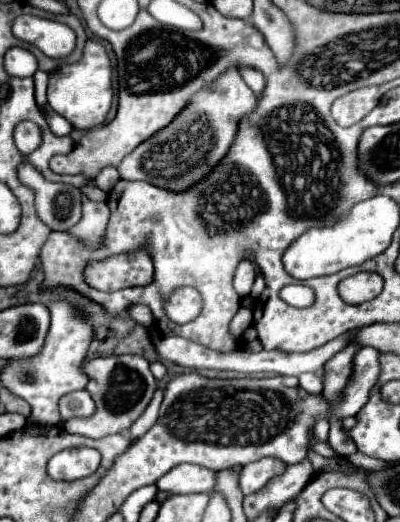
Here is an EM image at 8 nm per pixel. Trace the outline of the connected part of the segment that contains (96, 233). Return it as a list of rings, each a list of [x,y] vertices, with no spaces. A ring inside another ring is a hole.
[[[86,199],[82,203],[80,223],[76,227],[70,227],[66,233],[76,237],[78,241],[86,241],[86,243],[96,245],[96,243],[100,243],[102,235],[106,233],[108,215],[110,215],[110,209],[106,203],[94,203],[94,201]]]

